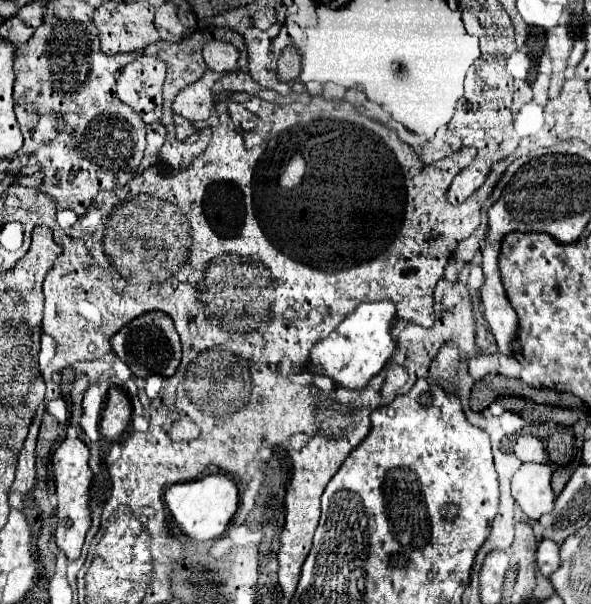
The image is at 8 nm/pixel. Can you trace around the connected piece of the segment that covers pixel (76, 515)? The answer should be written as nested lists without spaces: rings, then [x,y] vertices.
[[[73,437],[65,439],[57,451],[51,457],[53,463],[53,473],[55,473],[55,483],[57,483],[57,529],[55,529],[55,543],[63,551],[63,555],[69,561],[79,559],[81,547],[85,541],[85,533],[91,527],[91,511],[89,511],[89,487],[91,487],[91,469],[87,465],[89,461],[89,449],[87,445]]]

